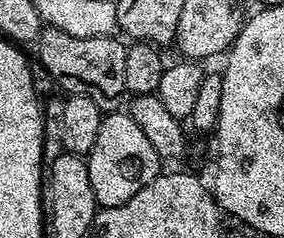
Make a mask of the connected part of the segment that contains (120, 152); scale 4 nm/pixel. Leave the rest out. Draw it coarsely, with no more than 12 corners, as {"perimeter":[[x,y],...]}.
{"perimeter":[[129,113],[103,117],[86,158],[102,208],[124,205],[160,173]]}

